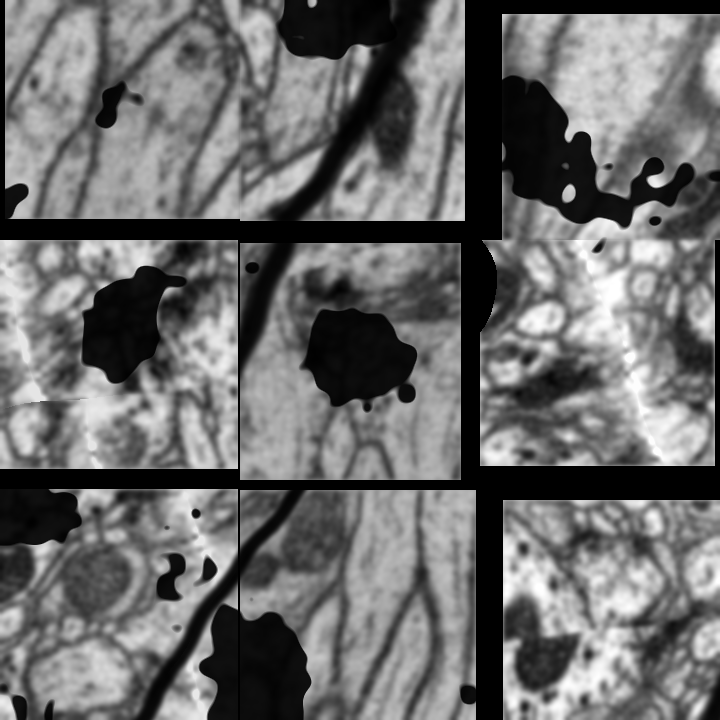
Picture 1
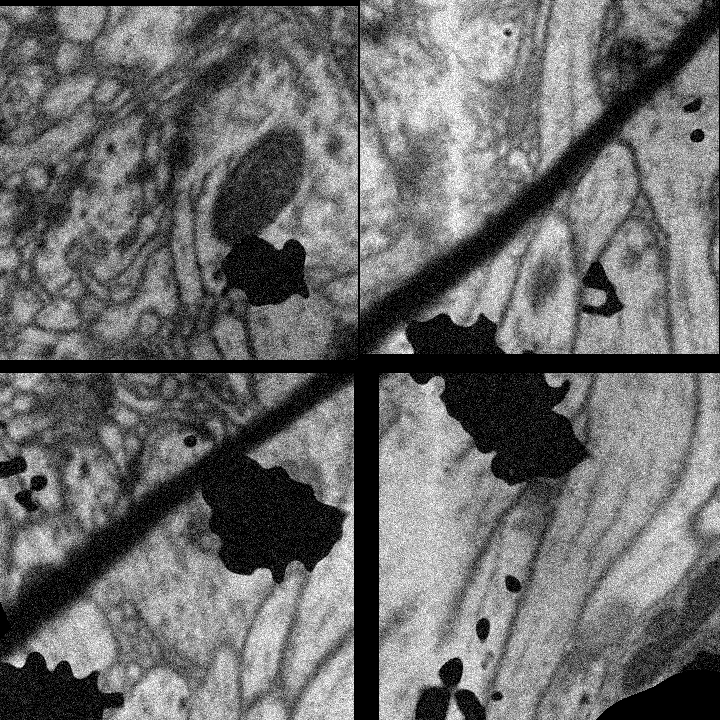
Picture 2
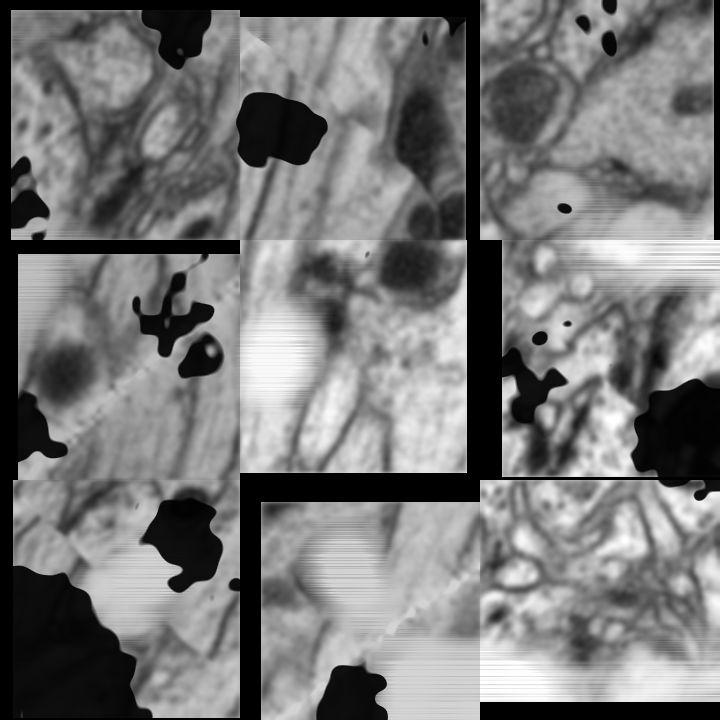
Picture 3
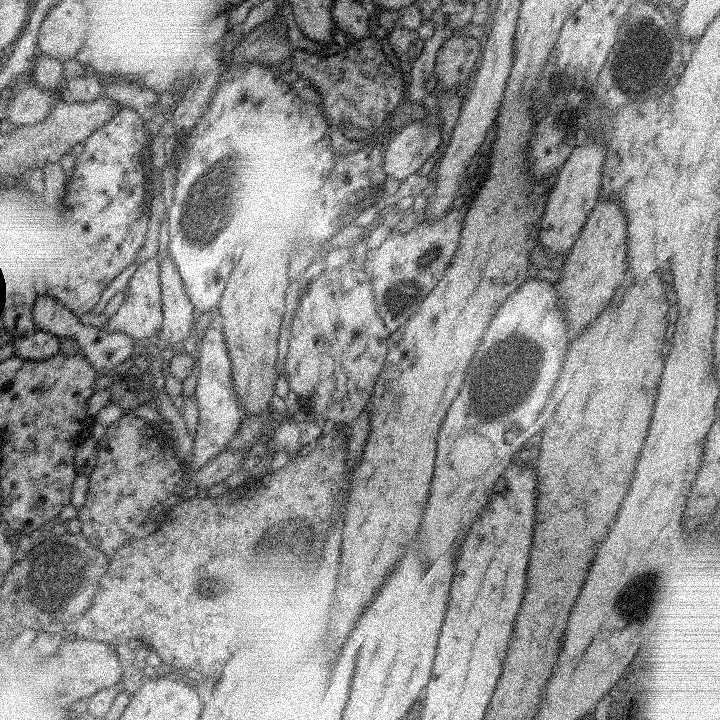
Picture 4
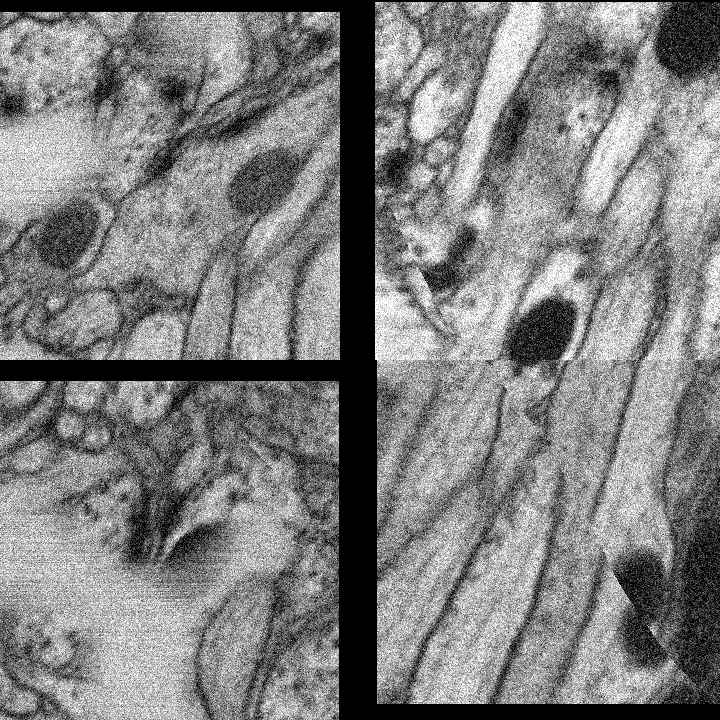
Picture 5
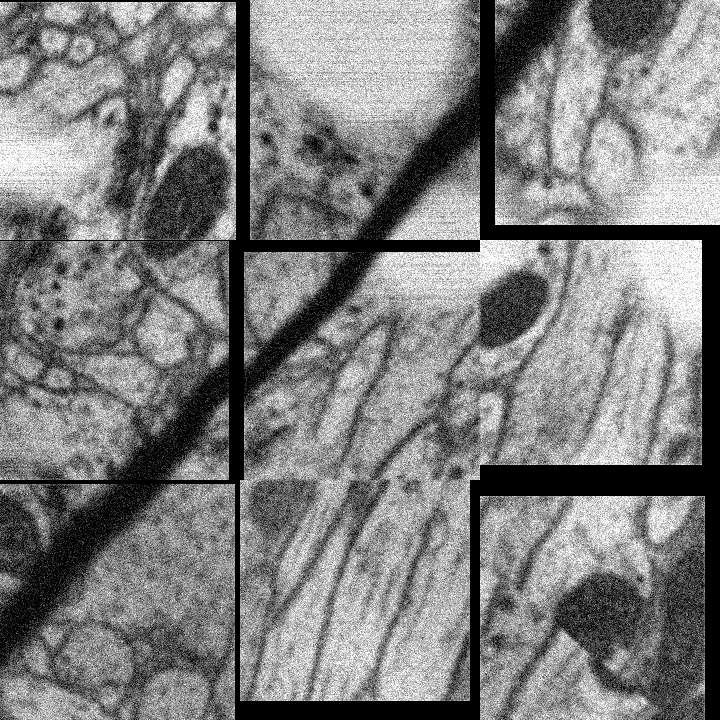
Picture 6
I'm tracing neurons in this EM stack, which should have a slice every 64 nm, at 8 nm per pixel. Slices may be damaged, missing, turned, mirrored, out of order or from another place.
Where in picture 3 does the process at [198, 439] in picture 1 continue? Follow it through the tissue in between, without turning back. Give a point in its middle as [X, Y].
[666, 537]

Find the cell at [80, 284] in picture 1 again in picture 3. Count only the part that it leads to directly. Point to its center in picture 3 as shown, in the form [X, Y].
[542, 296]

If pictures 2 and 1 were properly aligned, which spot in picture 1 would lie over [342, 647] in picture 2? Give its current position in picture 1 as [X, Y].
[399, 612]

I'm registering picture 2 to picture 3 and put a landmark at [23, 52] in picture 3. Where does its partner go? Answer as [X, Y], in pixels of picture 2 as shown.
[282, 77]

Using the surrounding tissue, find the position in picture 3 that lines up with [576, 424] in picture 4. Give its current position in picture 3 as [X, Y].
[122, 427]

